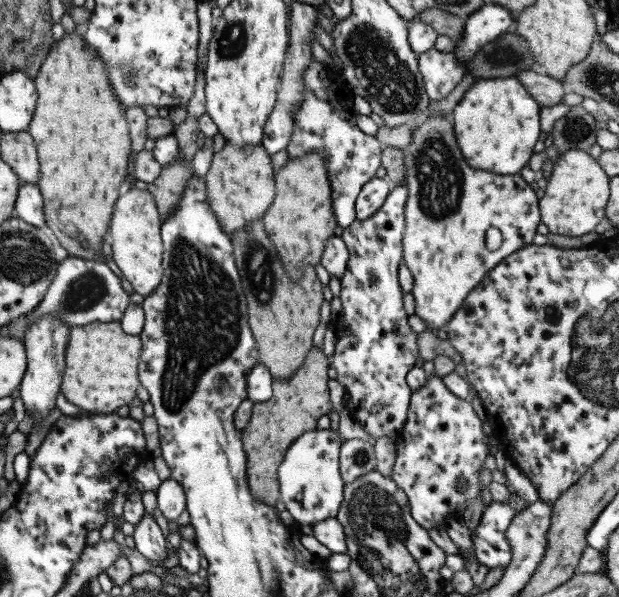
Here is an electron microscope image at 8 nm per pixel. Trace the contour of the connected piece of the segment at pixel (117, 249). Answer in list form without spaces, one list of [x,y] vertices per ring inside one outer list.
[[[136,187],[121,193],[115,202],[109,225],[113,267],[118,267],[133,286],[134,293],[147,298],[161,284],[163,277],[161,240],[162,217],[158,212],[154,195]]]

